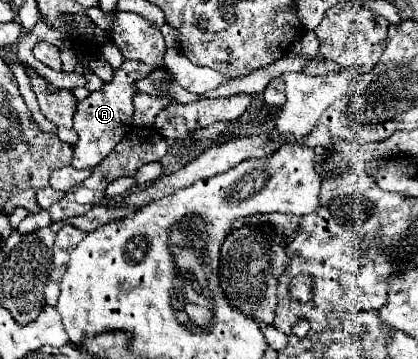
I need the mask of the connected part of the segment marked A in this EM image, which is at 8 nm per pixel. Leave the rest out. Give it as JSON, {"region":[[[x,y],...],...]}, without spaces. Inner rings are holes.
{"region":[[[124,60],[124,64],[114,70],[114,76],[110,82],[106,82],[100,90],[90,92],[88,98],[78,102],[78,108],[74,114],[74,128],[80,136],[80,140],[74,146],[72,168],[76,168],[76,170],[94,168],[116,148],[116,144],[124,138],[124,134],[132,126],[132,114],[134,114],[132,96],[136,94],[134,82],[144,78],[152,70],[154,68],[148,68],[146,64],[140,64],[136,60]]]}

